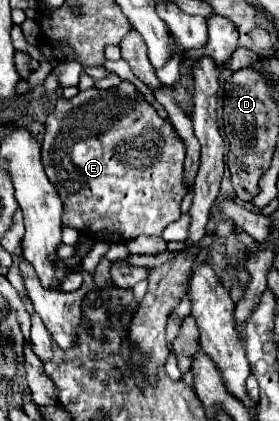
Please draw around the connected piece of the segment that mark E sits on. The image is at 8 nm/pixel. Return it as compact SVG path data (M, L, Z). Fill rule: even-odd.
M123 82L117 88L109 88L109 90L97 90L97 88L89 88L85 92L79 92L75 98L65 100L59 98L55 110L47 116L45 120L45 134L43 134L43 166L45 166L45 174L49 176L51 184L55 186L61 202L63 202L63 224L75 228L81 236L87 236L91 240L97 242L107 242L107 244L115 244L115 242L129 242L141 234L149 234L149 236L161 236L161 232L165 230L165 226L169 226L171 222L175 222L181 216L181 200L185 196L185 188L183 188L183 160L185 160L185 146L181 144L179 136L175 134L173 126L169 122L165 122L163 118L157 116L155 108L135 90L135 86Z

